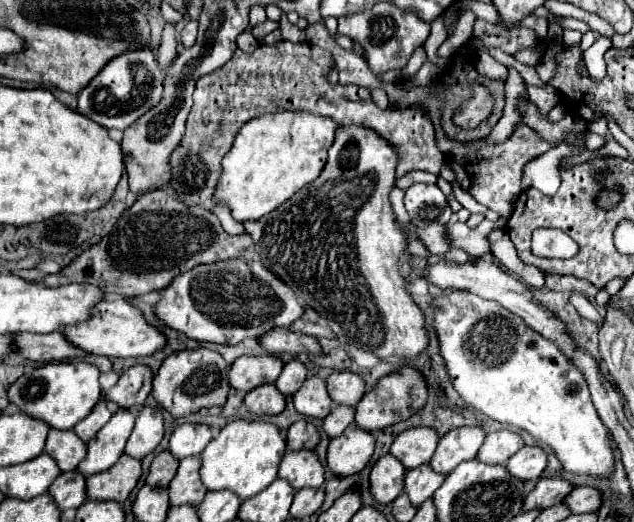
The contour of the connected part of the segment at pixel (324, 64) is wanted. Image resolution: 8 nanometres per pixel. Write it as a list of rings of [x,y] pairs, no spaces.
[[[281,39],[273,45],[261,43],[253,53],[243,53],[237,49],[223,67],[203,75],[195,85],[185,137],[181,147],[177,147],[171,157],[171,187],[177,191],[179,199],[183,199],[187,205],[203,205],[211,201],[221,177],[221,159],[231,149],[241,125],[257,115],[279,113],[285,109],[305,109],[323,117],[331,117],[339,127],[359,123],[369,125],[395,145],[401,157],[401,163],[397,165],[397,177],[413,169],[439,175],[441,151],[437,147],[435,127],[427,111],[421,105],[411,105],[405,109],[379,109],[371,99],[369,89],[359,85],[331,85],[327,77],[332,65],[333,57],[328,51],[309,43],[291,43]]]

